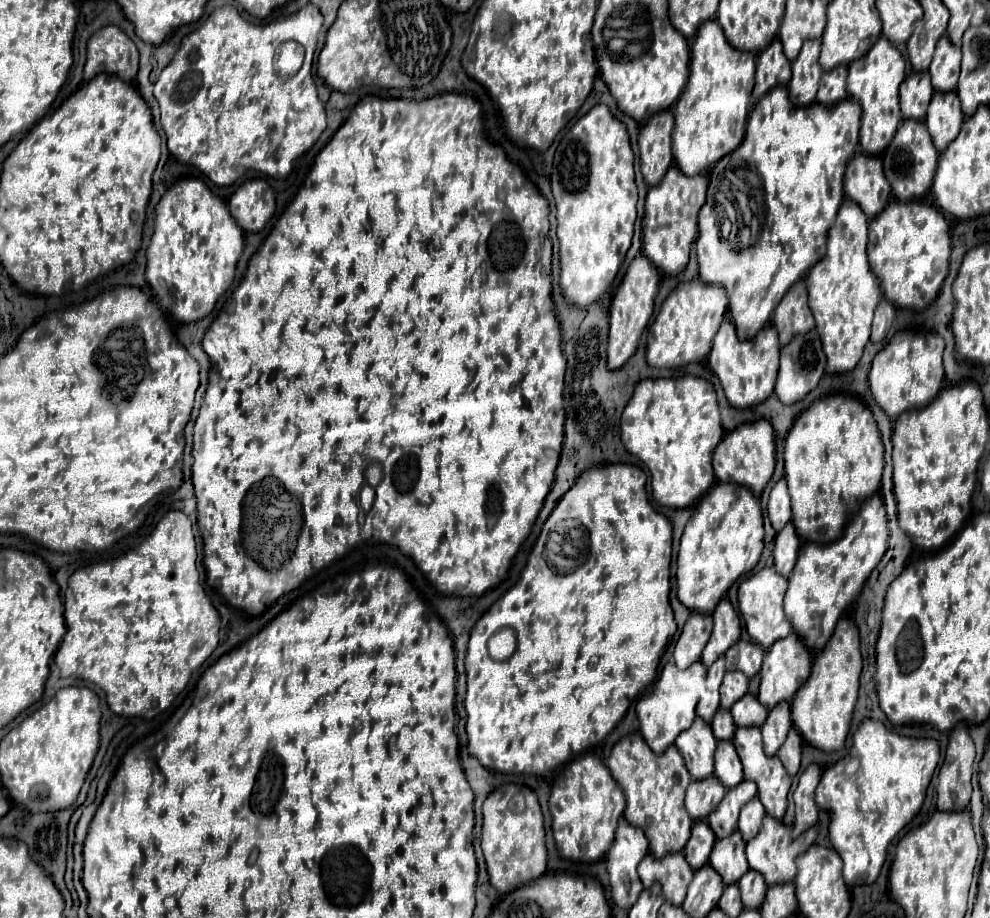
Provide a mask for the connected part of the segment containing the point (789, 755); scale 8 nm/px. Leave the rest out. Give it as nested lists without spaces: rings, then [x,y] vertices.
[[[792,727],[784,745],[778,749],[778,757],[782,761],[782,765],[786,767],[786,771],[790,771],[790,775],[796,775],[798,767],[800,767],[800,745],[802,745],[802,737],[800,733]]]

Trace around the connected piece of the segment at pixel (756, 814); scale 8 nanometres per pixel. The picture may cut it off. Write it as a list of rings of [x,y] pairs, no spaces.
[[[752,797],[740,811],[740,821],[738,821],[738,829],[742,833],[742,837],[748,841],[750,835],[756,833],[756,827],[760,827],[760,819],[766,815],[764,805],[760,803],[758,797]]]

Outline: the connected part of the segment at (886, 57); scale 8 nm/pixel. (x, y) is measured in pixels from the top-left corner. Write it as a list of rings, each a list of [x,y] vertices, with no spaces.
[[[882,35],[872,49],[850,63],[848,67],[848,79],[846,89],[862,105],[862,129],[860,129],[860,145],[862,151],[868,155],[880,155],[884,147],[892,141],[892,135],[896,133],[896,127],[902,123],[900,115],[900,103],[898,103],[898,87],[904,79],[906,61],[902,53]]]

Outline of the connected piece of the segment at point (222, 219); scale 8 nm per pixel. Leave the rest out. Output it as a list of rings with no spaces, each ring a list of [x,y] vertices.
[[[180,179],[162,195],[154,211],[154,229],[150,245],[146,249],[146,281],[154,293],[154,299],[160,303],[160,307],[164,307],[166,313],[170,313],[180,323],[200,321],[214,309],[216,301],[232,285],[236,263],[242,249],[244,231],[240,229],[236,219],[232,219],[226,203],[216,193],[212,193],[202,179]]]

